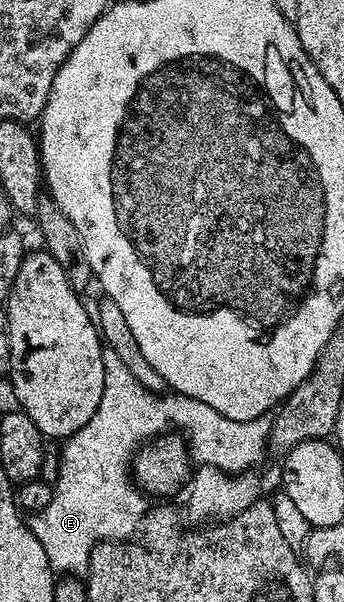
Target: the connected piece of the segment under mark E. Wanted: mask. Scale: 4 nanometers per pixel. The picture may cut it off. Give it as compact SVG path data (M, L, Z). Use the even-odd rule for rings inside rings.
M109 348L103 349L102 359L104 360L104 392L100 392L100 404L96 408L96 412L92 412L92 420L88 420L88 424L84 424L84 428L80 428L80 432L76 432L70 438L65 439L61 443L62 455L58 458L58 479L53 479L52 485L54 495L48 504L48 508L44 508L38 514L29 515L28 525L30 531L36 536L36 540L40 540L40 548L44 548L44 556L48 556L50 566L62 576L82 576L89 571L90 557L92 556L92 548L98 542L113 542L115 540L129 540L138 533L143 518L146 517L148 509L147 495L143 494L134 484L132 477L132 463L134 455L139 449L146 445L151 438L157 438L159 434L165 434L170 431L181 432L188 439L188 449L191 459L198 466L214 466L217 470L223 470L225 474L240 474L251 469L253 462L258 462L262 458L262 453L267 453L270 444L270 426L271 419L263 416L253 418L252 420L228 420L228 416L224 416L220 412L216 412L216 408L208 408L208 404L204 404L195 398L189 398L183 394L175 394L173 392L155 392L144 388L144 384L140 384L136 380L136 376L132 376L132 372L120 359L116 356L116 352L112 352Z

